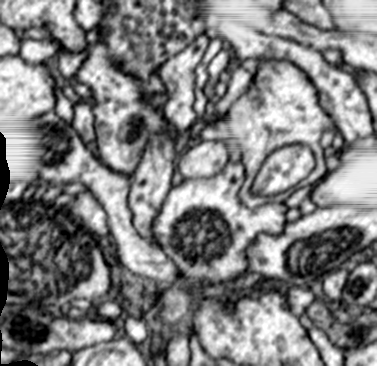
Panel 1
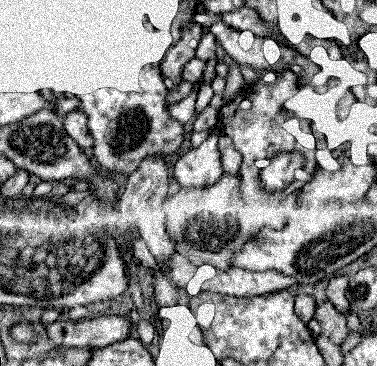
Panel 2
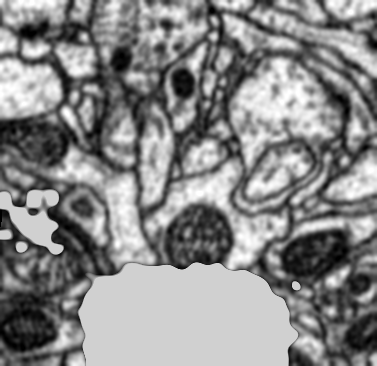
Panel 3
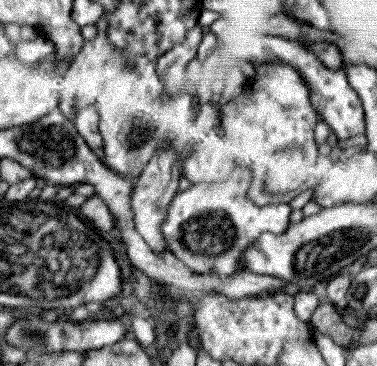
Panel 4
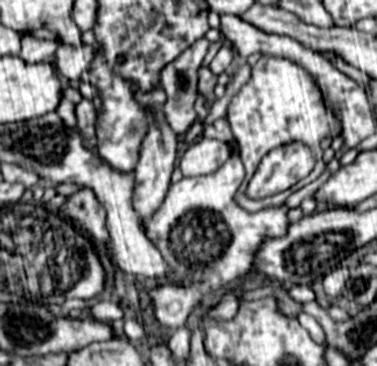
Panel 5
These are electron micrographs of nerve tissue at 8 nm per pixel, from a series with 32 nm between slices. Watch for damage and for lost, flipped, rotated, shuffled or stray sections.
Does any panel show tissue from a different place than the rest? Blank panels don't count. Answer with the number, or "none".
none

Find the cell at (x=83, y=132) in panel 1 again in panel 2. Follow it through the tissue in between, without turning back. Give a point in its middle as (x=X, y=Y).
(x=76, y=123)

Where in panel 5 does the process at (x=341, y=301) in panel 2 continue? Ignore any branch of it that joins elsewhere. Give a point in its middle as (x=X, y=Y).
(x=334, y=282)

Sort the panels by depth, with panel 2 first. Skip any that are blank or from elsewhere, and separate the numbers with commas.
2, 4, 1, 5, 3

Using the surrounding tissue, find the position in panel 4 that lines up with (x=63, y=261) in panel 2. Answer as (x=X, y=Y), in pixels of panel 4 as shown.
(x=63, y=263)

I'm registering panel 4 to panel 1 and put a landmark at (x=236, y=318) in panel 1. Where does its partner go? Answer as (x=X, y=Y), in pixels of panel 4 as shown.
(x=241, y=320)

